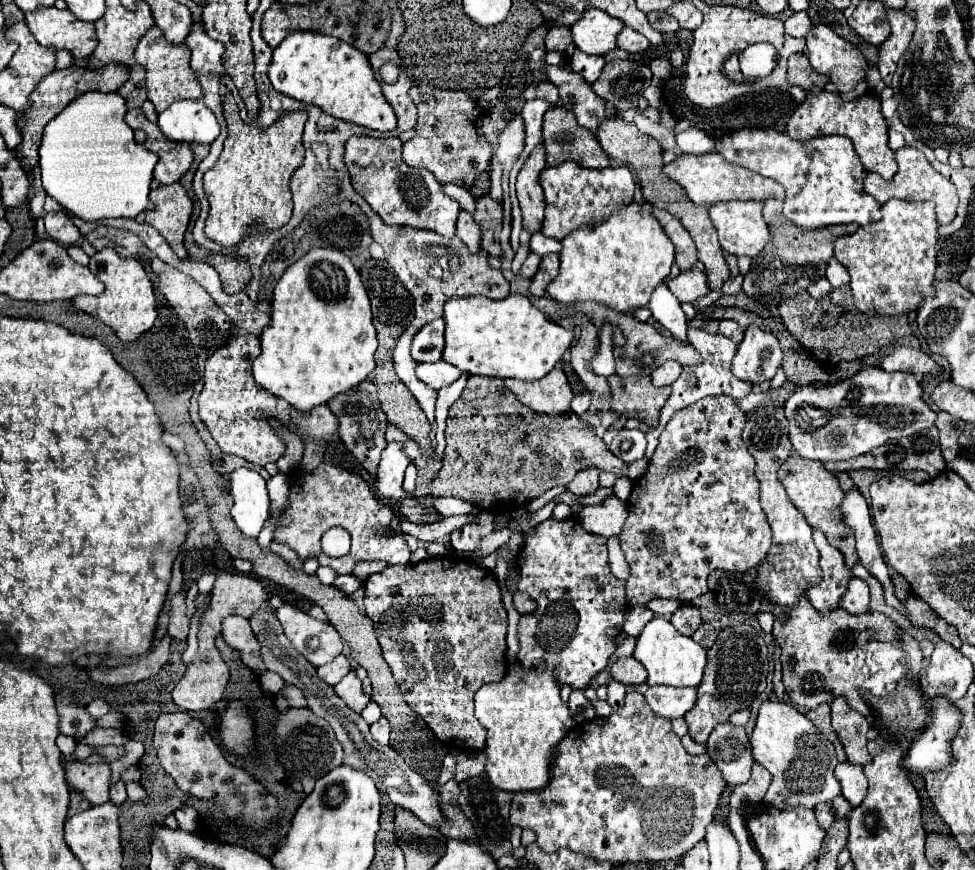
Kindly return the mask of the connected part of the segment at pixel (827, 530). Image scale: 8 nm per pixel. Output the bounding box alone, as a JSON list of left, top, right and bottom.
[779,454,859,568]

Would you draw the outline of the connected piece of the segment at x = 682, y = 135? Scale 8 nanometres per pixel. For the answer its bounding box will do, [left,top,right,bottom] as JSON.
[675,128,713,154]

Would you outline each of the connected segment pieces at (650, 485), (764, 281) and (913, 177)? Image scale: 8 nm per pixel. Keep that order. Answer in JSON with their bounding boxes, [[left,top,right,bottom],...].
[[619,396,771,606],[743,200,857,304],[865,146,957,224]]

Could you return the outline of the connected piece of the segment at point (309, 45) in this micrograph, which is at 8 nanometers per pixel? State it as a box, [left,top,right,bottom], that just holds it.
[267,32,397,132]

